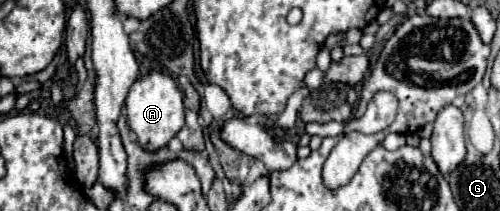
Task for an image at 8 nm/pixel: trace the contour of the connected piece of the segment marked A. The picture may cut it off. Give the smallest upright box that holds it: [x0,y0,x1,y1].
[126,71,184,151]

